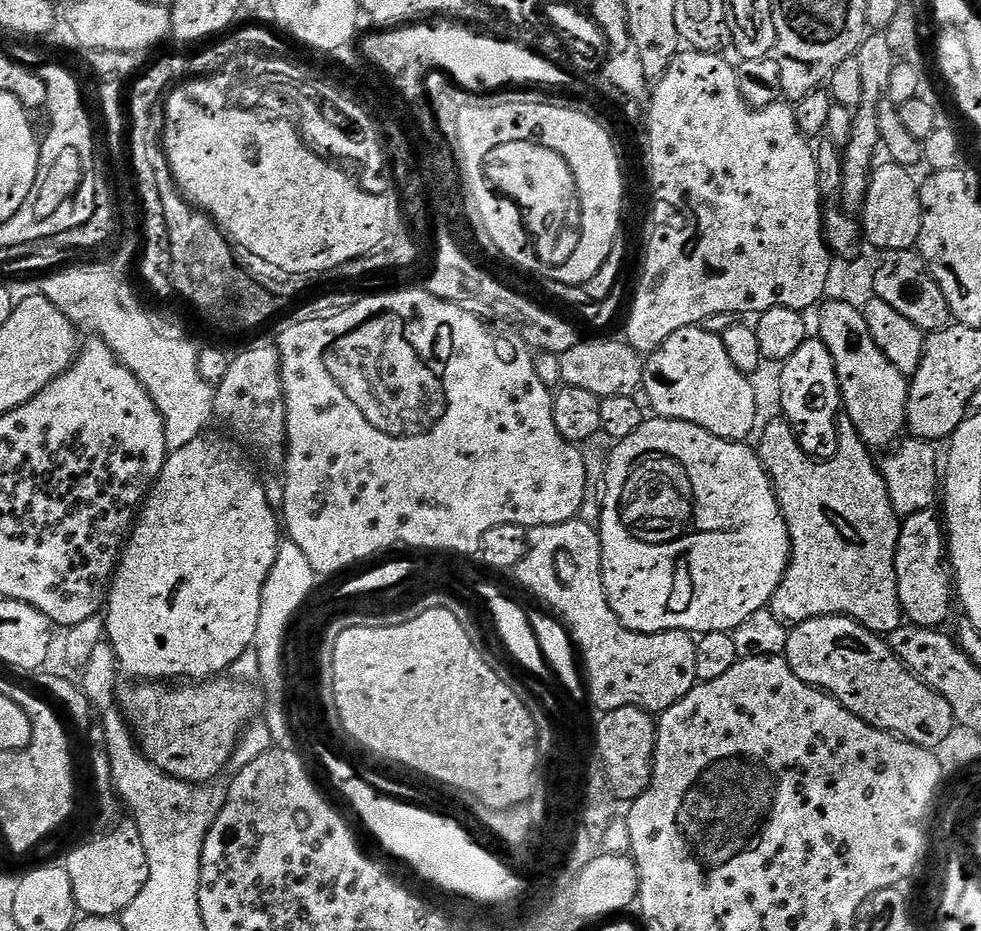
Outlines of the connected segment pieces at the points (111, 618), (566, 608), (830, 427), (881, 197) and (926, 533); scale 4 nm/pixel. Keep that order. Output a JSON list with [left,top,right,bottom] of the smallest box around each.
[[104,434,282,682],[514,520,697,714],[781,338,842,460],[862,162,922,252],[895,509,952,628]]

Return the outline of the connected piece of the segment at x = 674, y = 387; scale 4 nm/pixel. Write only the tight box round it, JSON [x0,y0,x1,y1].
[642,326,754,442]

